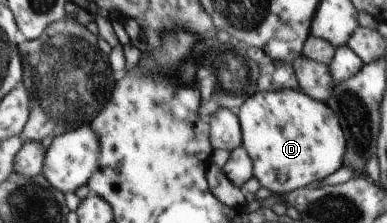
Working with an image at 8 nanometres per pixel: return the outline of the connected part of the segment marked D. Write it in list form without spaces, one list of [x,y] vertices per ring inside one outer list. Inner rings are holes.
[[[300,88],[257,91],[237,110],[242,146],[253,162],[253,176],[273,193],[313,186],[342,165],[346,138],[335,112]]]

